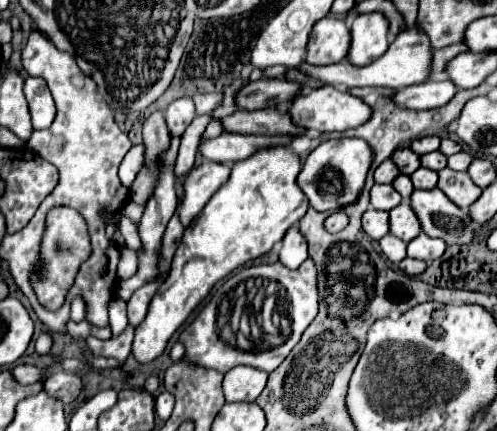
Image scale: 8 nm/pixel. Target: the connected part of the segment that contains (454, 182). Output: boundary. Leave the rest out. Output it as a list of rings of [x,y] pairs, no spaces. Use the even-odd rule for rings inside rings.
[[[449,167],[439,171],[439,183],[437,187],[457,205],[467,209],[471,203],[475,203],[481,195],[481,189],[469,179],[467,173],[451,171]]]

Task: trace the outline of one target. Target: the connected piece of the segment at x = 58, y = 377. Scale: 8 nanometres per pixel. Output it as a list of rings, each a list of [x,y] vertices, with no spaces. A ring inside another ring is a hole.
[[[53,373],[45,379],[45,391],[63,403],[73,403],[81,391],[81,379],[75,373]]]

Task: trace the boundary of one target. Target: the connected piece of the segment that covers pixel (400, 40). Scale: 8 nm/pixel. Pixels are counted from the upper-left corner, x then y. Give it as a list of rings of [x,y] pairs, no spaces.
[[[407,29],[403,33],[397,35],[397,39],[391,43],[391,47],[387,49],[387,53],[383,53],[379,59],[375,59],[371,65],[367,67],[353,67],[349,61],[339,61],[333,65],[309,65],[309,63],[301,63],[297,67],[297,71],[301,71],[307,77],[313,77],[325,85],[333,85],[333,87],[389,87],[389,89],[401,89],[401,87],[409,87],[421,81],[427,81],[429,77],[429,63],[431,63],[431,47],[429,47],[429,39],[427,35],[419,29]]]

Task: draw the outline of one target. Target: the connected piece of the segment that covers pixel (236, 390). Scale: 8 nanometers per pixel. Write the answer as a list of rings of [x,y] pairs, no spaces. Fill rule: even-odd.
[[[233,367],[225,373],[223,395],[227,403],[253,403],[267,383],[267,373],[255,367]]]

